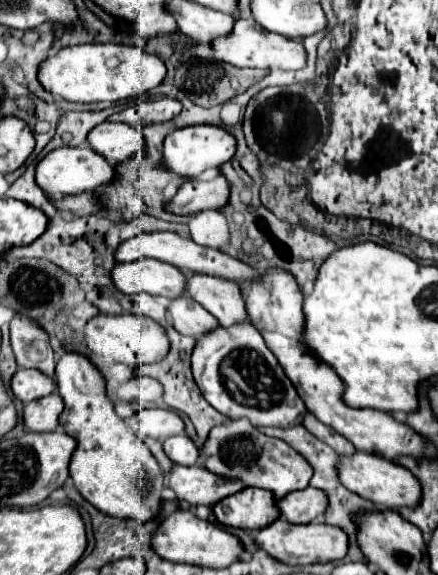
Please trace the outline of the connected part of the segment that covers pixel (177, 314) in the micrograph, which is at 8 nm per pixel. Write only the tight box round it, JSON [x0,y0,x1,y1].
[169,295,219,339]

